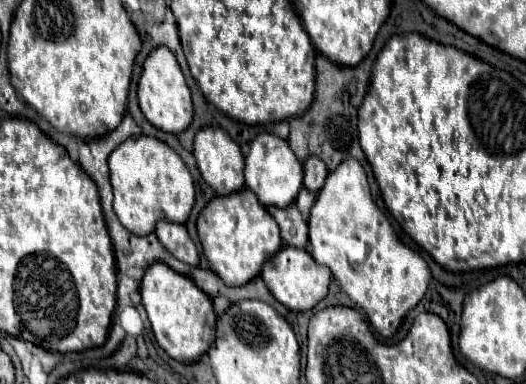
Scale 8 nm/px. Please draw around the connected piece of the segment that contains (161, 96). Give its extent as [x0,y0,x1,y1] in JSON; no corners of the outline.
[137,47,193,135]

